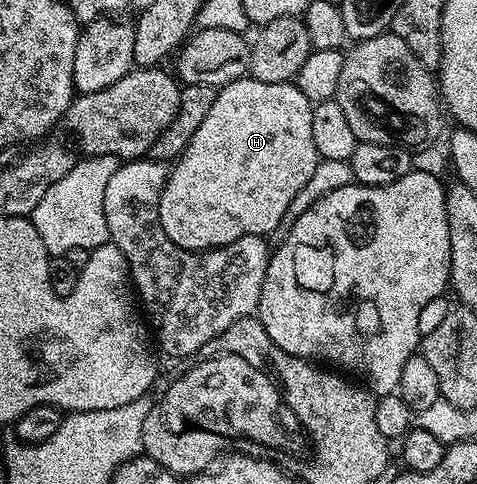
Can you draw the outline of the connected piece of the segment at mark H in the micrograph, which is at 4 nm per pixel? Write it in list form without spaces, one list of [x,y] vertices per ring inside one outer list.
[[[247,75],[221,86],[204,123],[169,170],[158,204],[164,235],[182,249],[209,251],[248,235],[273,234],[320,160],[312,139],[313,110],[314,105],[294,83],[260,83]]]

